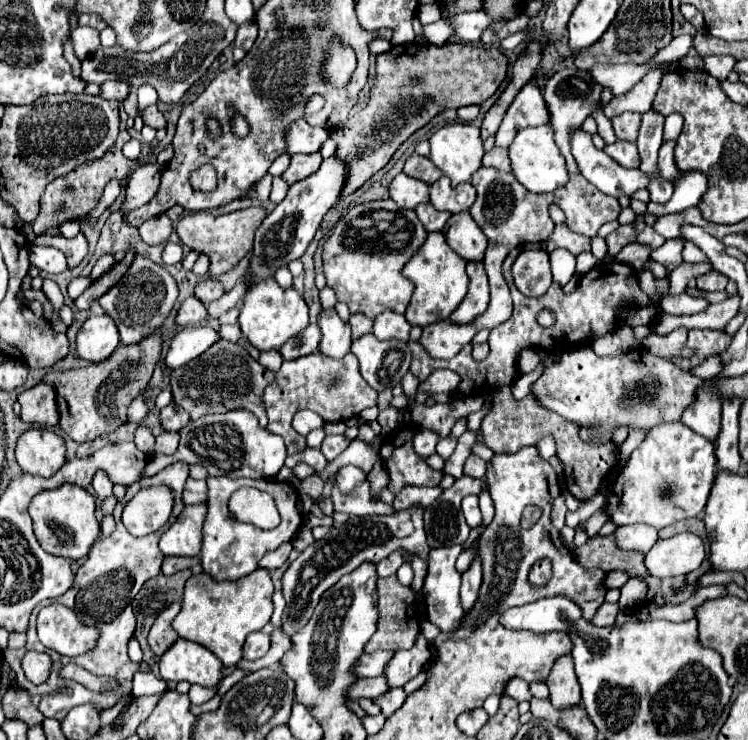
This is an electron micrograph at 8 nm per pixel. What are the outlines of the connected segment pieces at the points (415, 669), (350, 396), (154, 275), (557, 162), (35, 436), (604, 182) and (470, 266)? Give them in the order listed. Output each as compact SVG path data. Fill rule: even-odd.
M419 634L411 650L397 650L387 662L385 678L387 678L389 688L403 686L411 678L415 678L427 666L429 658L431 658L429 642L425 640L425 636Z
M315 352L309 356L297 358L297 360L283 362L279 372L275 372L275 380L265 388L263 402L265 402L265 410L267 410L267 418L269 418L267 430L281 436L287 444L287 452L293 454L307 446L305 438L299 436L291 428L293 412L309 408L309 410L317 412L325 422L341 422L341 420L357 416L365 408L375 406L377 392L373 388L369 388L369 384L361 376L355 354L349 352L345 358L335 360L335 358L325 356L323 352Z
M135 256L131 268L125 272L121 282L113 286L107 294L103 294L99 298L99 304L115 320L121 334L121 342L129 346L137 344L141 338L151 336L165 322L175 300L177 300L175 278L163 266L157 266L147 258Z
M549 124L521 130L515 136L513 144L509 146L509 156L511 156L511 168L513 168L515 178L531 192L537 192L537 194L553 192L553 190L565 186L569 180L567 168L565 168L565 158L553 140L553 130L549 128Z
M29 430L19 438L15 454L25 474L51 478L65 464L65 442L51 430Z
M581 128L571 132L571 154L577 160L579 172L607 196L633 196L635 190L647 188L641 170L621 168L603 150L595 148L595 144L591 142L591 134Z
M467 262L467 276L469 276L467 296L453 312L453 316L449 316L453 324L473 322L481 312L487 310L489 304L489 284L487 284L483 262Z

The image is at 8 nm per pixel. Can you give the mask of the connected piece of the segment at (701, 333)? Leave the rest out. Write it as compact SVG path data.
M691 329L689 330L689 340L687 346L693 350L691 358L677 358L673 360L679 368L695 368L699 366L705 358L723 352L731 342L731 336L725 336L725 332L721 330L710 329Z

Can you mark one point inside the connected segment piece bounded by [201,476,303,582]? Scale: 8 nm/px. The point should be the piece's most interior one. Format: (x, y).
(230, 551)

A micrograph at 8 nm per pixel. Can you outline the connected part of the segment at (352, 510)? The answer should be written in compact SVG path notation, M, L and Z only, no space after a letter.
M369 482L361 484L361 488L357 488L357 496L353 496L353 500L341 500L341 496L337 496L337 484L333 486L333 504L339 512L347 512L353 516L373 516L373 515L389 515L395 512L391 506L383 504L383 502L371 502L369 496Z

